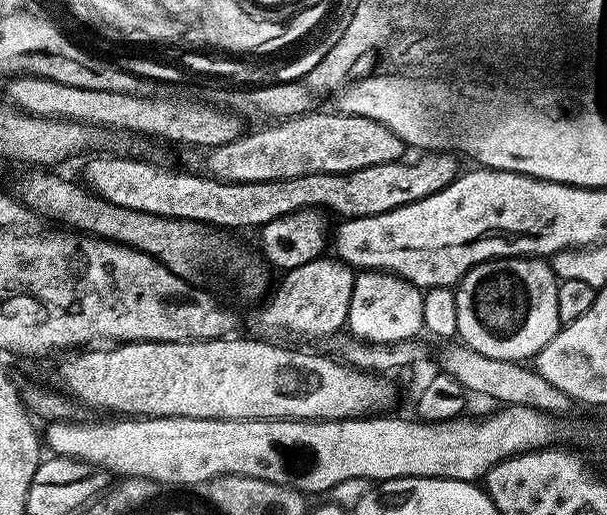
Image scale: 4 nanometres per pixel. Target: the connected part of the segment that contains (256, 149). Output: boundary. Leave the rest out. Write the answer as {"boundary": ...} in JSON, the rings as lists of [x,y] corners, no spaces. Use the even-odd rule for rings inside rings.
{"boundary":[[[322,112],[284,119],[271,124],[270,129],[209,148],[207,172],[221,181],[277,181],[306,173],[354,173],[405,156],[406,144],[390,126],[370,118]]]}

